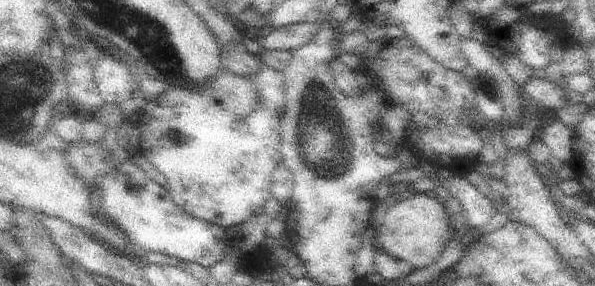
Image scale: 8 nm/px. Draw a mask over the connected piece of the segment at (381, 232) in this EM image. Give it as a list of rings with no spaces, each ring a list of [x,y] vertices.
[[[406,190],[402,198],[396,201],[394,206],[387,209],[386,215],[384,215],[380,224],[375,226],[377,242],[392,257],[403,259],[415,268],[422,269],[422,267],[428,267],[428,265],[434,263],[442,255],[446,243],[457,235],[458,229],[452,225],[452,219],[452,216],[448,213],[447,204],[441,202],[432,193]]]

